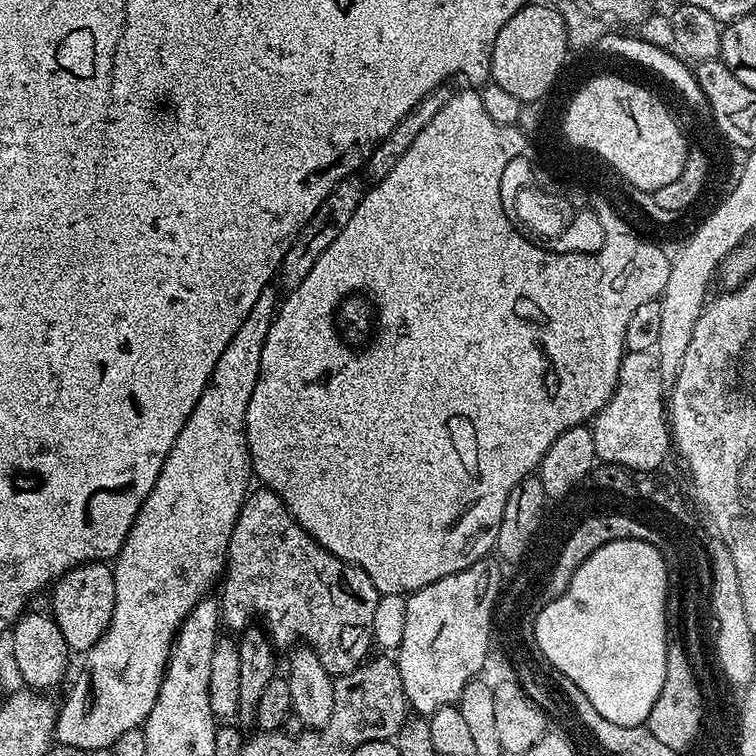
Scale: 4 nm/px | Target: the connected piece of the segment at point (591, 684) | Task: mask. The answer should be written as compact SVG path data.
M641 540L610 542L606 546L594 550L594 554L590 554L590 558L586 558L586 562L582 562L578 566L578 570L572 574L570 586L566 586L564 593L561 596L553 596L548 601L548 605L534 617L536 641L542 654L546 654L546 658L562 674L570 678L570 682L574 682L574 685L578 686L578 690L582 690L582 694L586 694L586 698L590 698L590 706L594 706L594 710L598 714L602 714L602 718L606 718L606 722L614 722L618 726L626 726L627 728L641 727L647 721L650 710L658 698L658 690L662 690L662 682L666 678L666 650L668 649L667 627L660 624L660 589L663 586L664 584L660 580L658 557L648 556L646 542Z

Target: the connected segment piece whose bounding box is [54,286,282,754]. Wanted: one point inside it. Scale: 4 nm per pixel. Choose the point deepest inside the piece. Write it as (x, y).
(177, 548)

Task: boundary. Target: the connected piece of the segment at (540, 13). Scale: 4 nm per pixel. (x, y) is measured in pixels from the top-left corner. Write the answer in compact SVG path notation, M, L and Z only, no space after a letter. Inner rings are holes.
M530 2L494 38L492 47L491 83L502 86L520 101L543 101L543 96L552 88L552 83L560 76L560 67L570 55L566 26L563 16L556 6Z

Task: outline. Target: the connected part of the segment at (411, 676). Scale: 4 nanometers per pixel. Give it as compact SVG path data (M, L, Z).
M485 558L466 570L419 588L405 599L408 601L404 604L404 629L400 632L400 649L394 653L394 659L402 674L404 697L413 713L427 718L442 706L456 704L464 687L483 673L480 671L488 660L488 639L494 636L494 609L501 591L500 568L492 558Z

